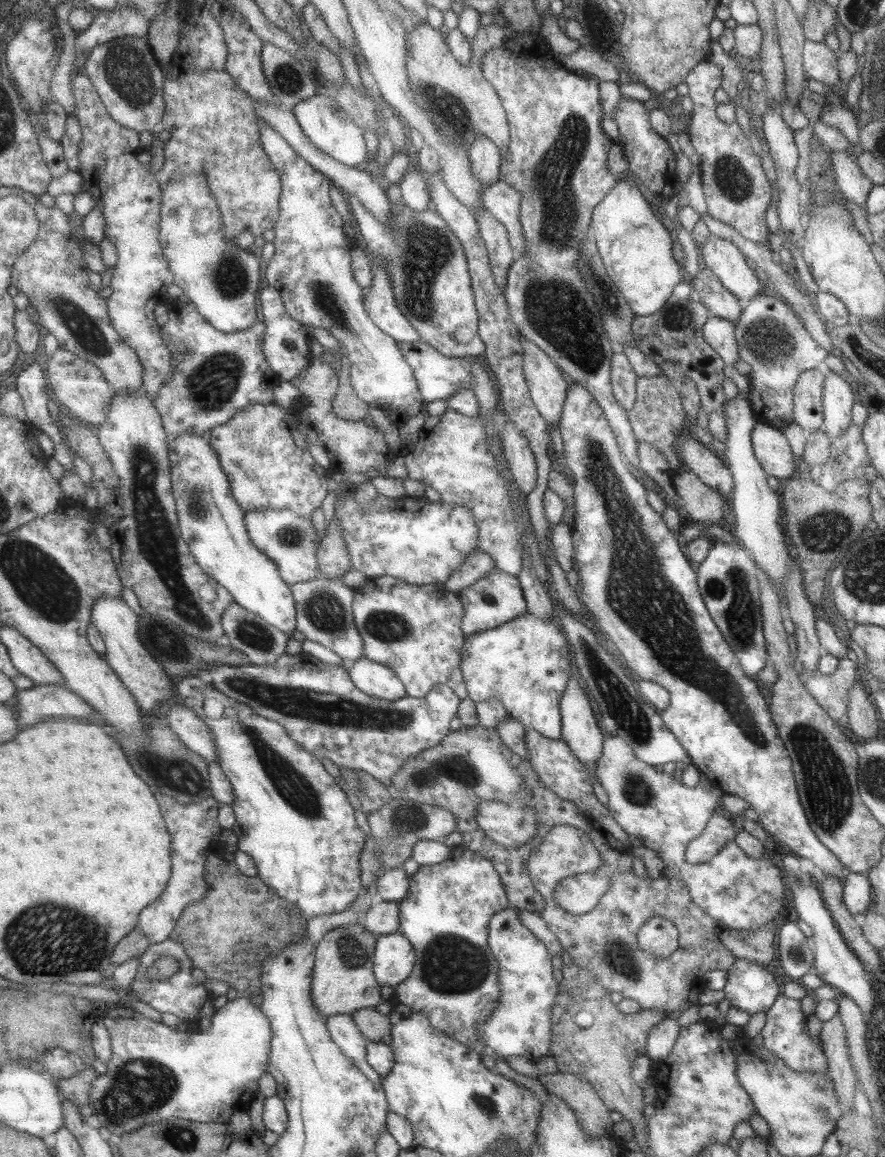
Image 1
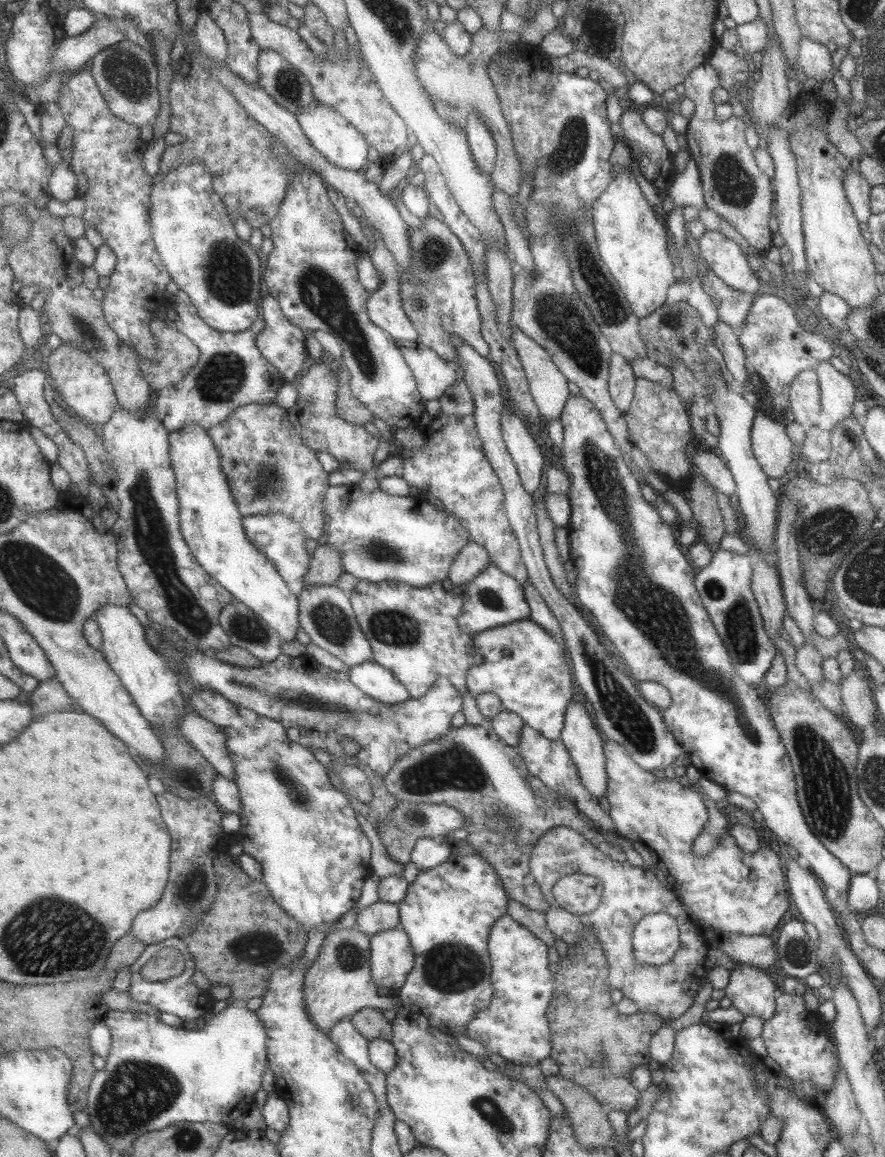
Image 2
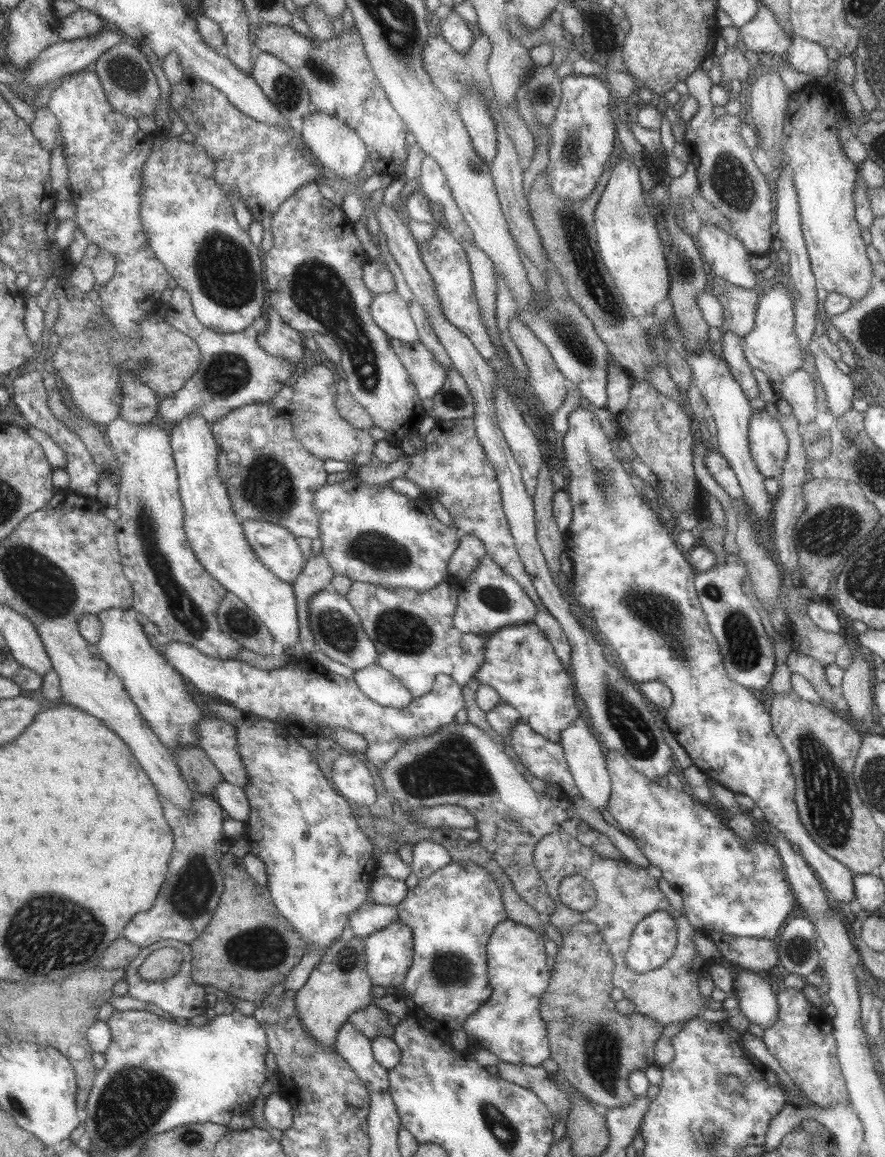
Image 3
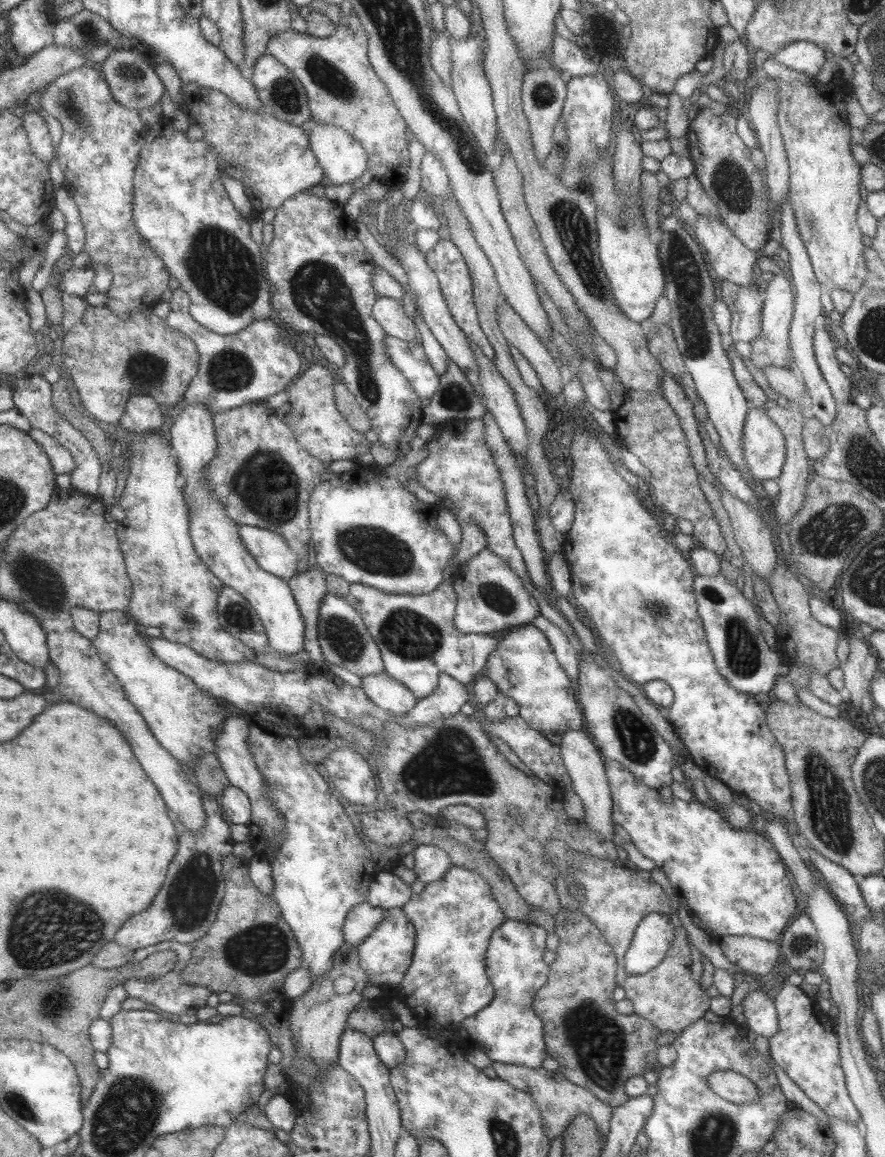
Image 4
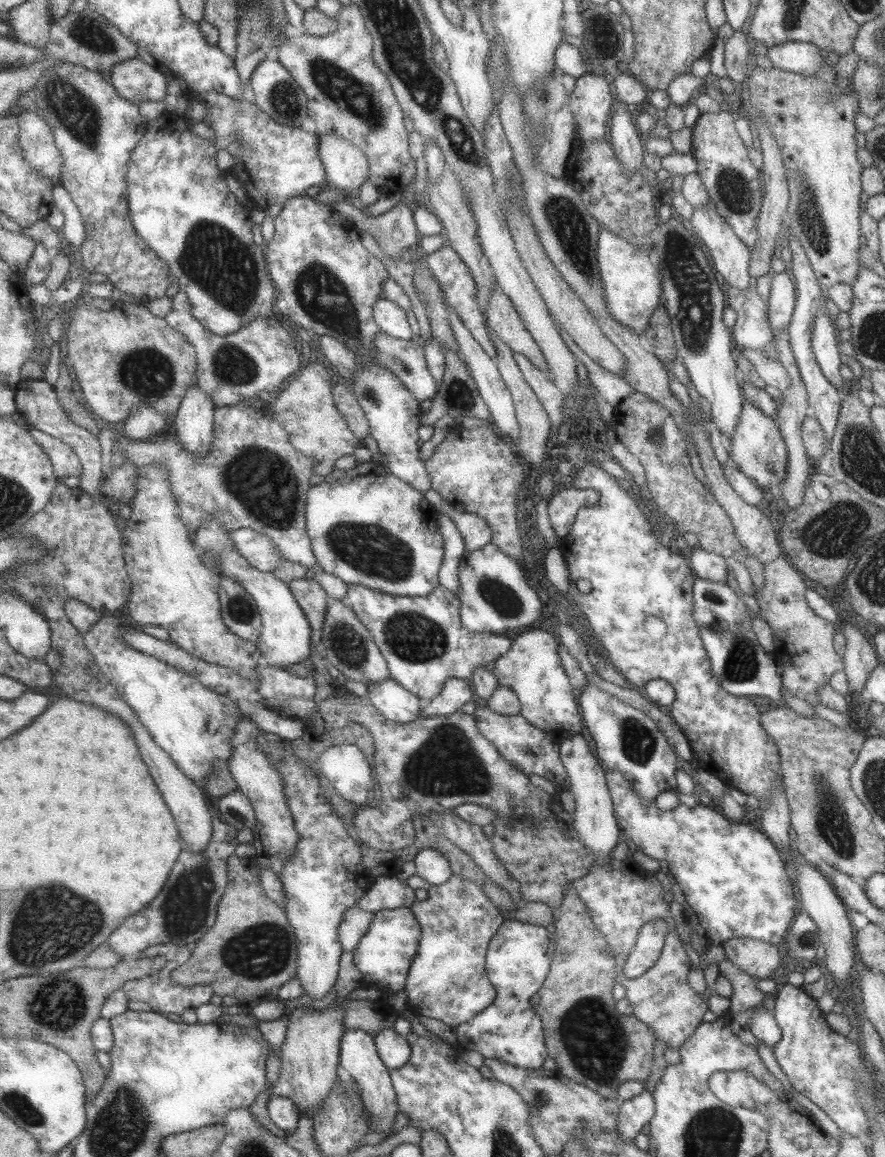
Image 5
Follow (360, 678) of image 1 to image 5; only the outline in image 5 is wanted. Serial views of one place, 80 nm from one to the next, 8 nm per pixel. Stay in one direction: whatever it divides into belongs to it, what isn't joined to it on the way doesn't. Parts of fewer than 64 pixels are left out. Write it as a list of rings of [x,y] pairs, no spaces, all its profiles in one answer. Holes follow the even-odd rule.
[[[385,680],[368,684],[369,701],[389,720],[398,723],[412,723],[421,718],[420,710],[426,702],[414,692],[409,692],[398,680]]]

